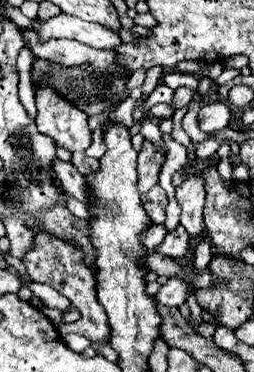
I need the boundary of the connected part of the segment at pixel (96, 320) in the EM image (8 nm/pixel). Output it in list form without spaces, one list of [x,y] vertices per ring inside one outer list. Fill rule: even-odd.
[[[35,232],[33,246],[21,262],[27,268],[27,274],[33,282],[41,282],[55,288],[59,294],[71,300],[75,310],[81,312],[81,318],[77,322],[63,323],[59,326],[61,337],[75,333],[89,338],[91,342],[105,342],[105,336],[109,336],[109,328],[105,328],[105,312],[101,312],[101,304],[97,304],[97,298],[93,296],[93,272],[89,270],[89,266],[85,266],[83,256],[85,254],[81,246],[73,244],[71,240],[57,238],[49,232]]]

